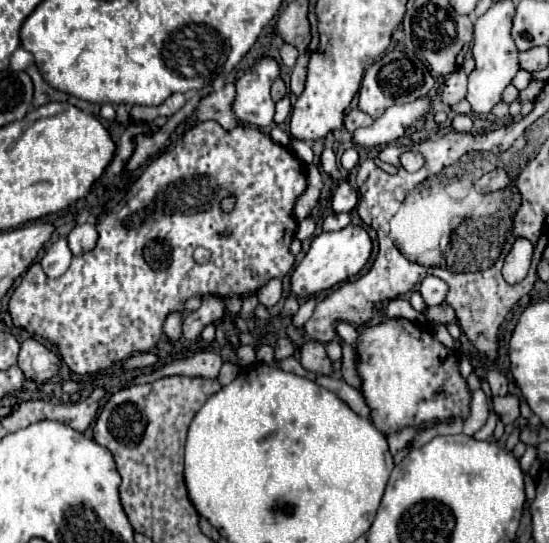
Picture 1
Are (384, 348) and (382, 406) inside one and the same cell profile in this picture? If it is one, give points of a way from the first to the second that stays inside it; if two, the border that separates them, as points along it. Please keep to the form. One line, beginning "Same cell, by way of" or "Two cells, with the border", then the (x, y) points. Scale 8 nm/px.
Same cell, by way of (388, 406)

